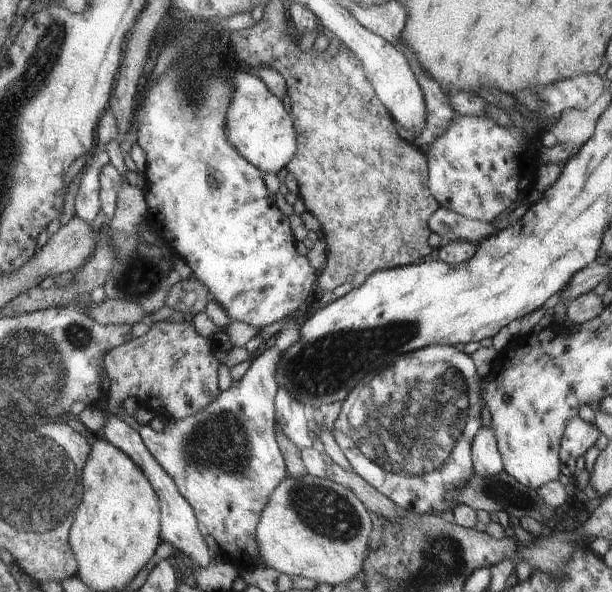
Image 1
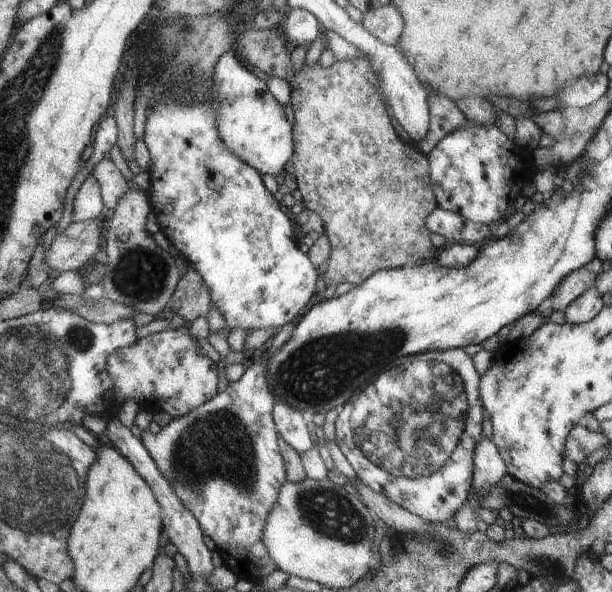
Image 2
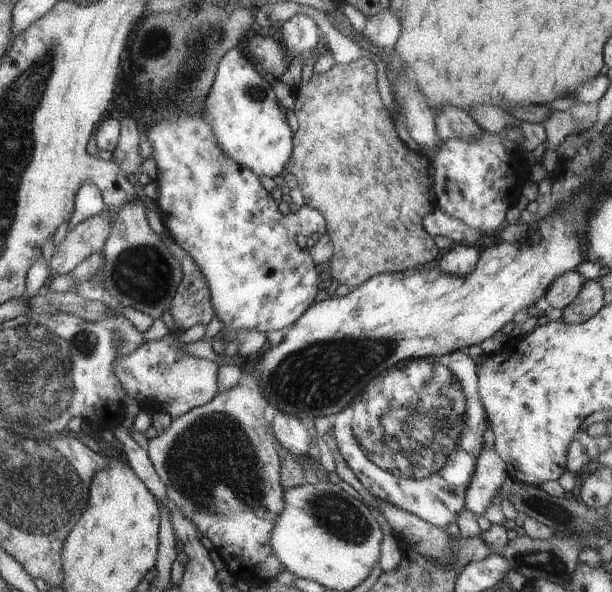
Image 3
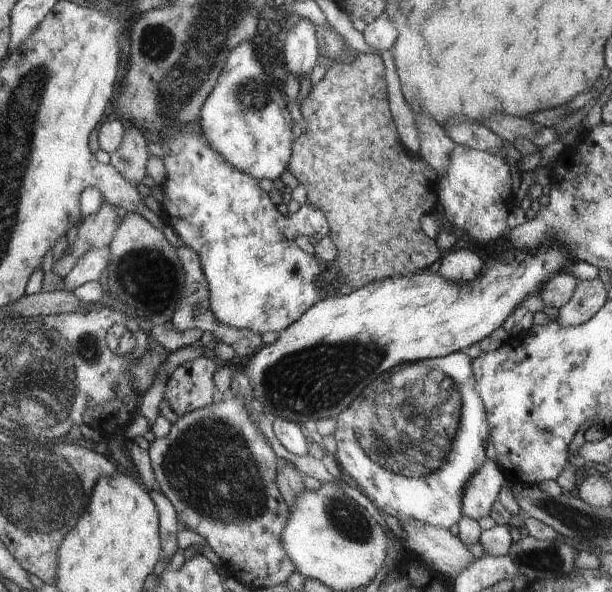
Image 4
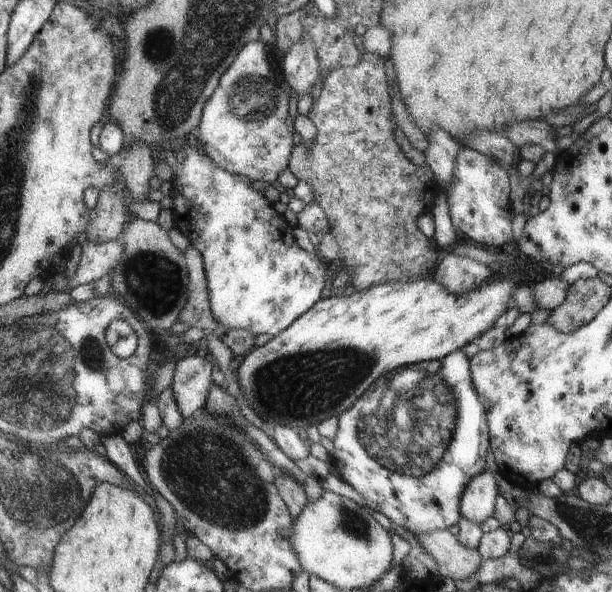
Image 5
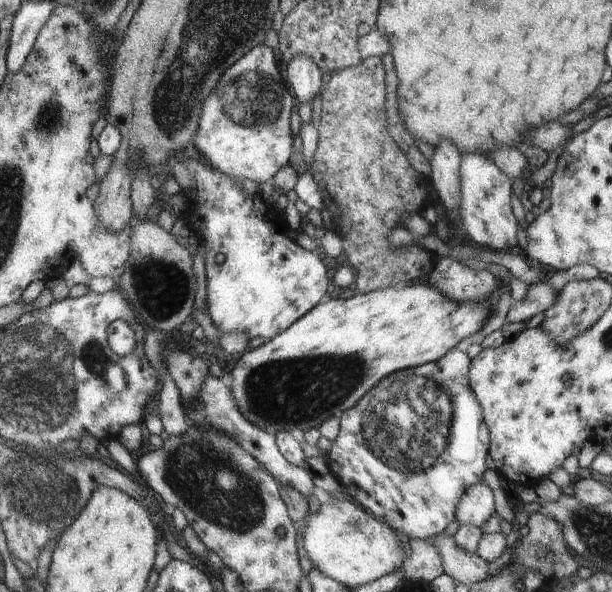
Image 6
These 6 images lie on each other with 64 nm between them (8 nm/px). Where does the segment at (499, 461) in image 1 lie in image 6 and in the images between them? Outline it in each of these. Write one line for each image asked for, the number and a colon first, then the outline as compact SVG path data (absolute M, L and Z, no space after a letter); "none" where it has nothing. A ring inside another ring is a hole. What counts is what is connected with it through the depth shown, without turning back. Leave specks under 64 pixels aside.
2: M481 436L473 450L473 490L491 488L507 474L507 466L493 444L493 440Z
3: M483 444L483 450L477 456L473 482L469 484L469 492L465 496L465 510L479 518L507 476L507 464L499 458L495 448L487 448Z
4: M485 458L485 462L473 474L473 478L469 480L469 484L465 488L465 500L463 500L465 506L461 508L463 516L479 520L481 516L489 514L491 504L495 502L503 482L507 482L507 480L505 480L505 474L503 474L501 466L497 464L497 460Z
5: M489 468L477 474L465 488L461 496L461 516L481 524L487 516L493 514L493 504L497 496L497 480Z
6: M481 478L477 484L467 488L465 496L461 496L461 504L457 506L457 520L459 524L471 524L479 528L491 516L495 516L493 492Z

